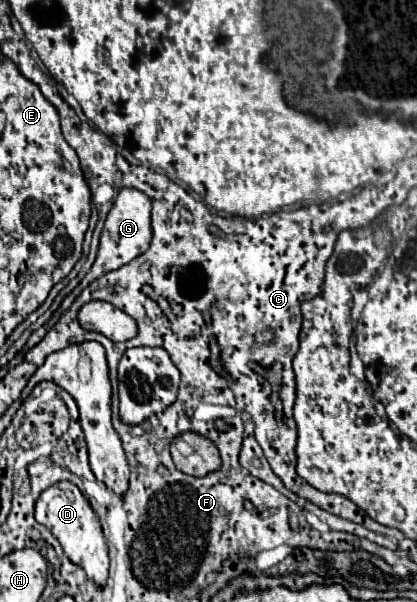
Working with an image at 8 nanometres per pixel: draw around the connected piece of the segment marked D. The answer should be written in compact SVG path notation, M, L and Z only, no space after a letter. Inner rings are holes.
M58 481L58 483L50 485L48 489L44 489L36 501L36 521L50 529L50 533L60 541L68 559L72 563L80 565L96 585L106 583L108 563L110 563L106 537L102 533L100 521L92 509L90 501L82 495L82 491L74 483Z

